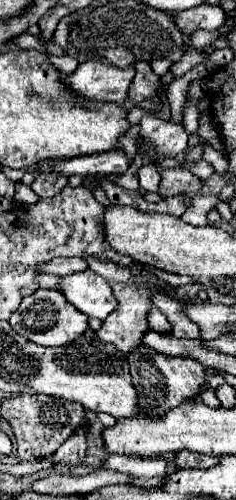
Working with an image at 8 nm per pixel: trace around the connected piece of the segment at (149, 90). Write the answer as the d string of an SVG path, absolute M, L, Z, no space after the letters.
M138 61L134 65L134 71L136 71L136 75L128 87L128 99L134 105L140 105L142 101L156 97L156 91L160 87L160 77L152 71L150 63L146 63L146 61Z

